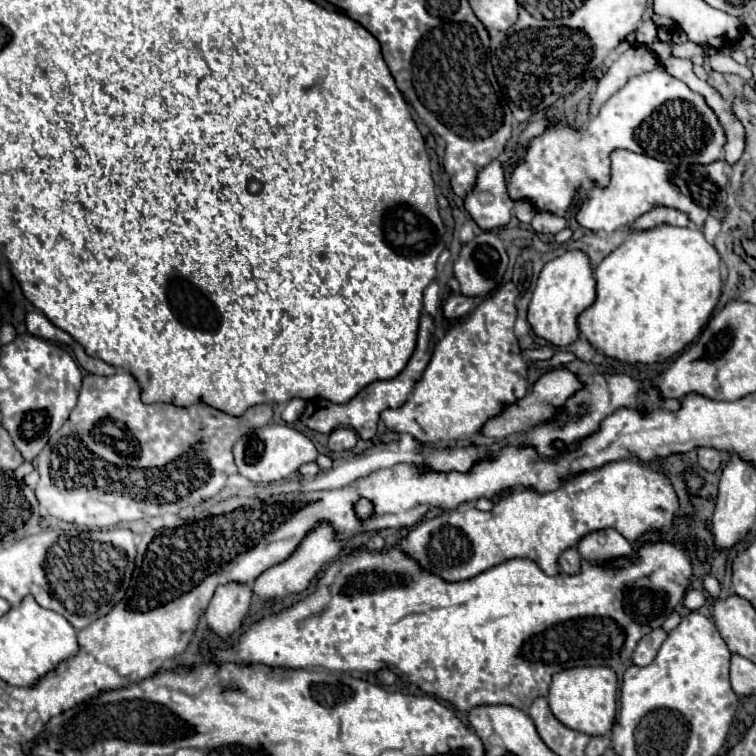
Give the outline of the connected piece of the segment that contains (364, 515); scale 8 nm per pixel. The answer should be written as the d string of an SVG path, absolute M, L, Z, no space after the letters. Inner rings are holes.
M359 499L359 501L353 505L353 511L355 511L357 519L365 521L365 519L373 517L373 503L369 503L369 499Z

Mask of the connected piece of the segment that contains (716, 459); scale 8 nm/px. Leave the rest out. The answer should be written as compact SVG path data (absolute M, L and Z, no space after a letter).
M699 447L697 449L697 455L699 455L699 465L705 469L705 471L717 471L719 465L721 465L721 455L717 449L711 449L711 447Z

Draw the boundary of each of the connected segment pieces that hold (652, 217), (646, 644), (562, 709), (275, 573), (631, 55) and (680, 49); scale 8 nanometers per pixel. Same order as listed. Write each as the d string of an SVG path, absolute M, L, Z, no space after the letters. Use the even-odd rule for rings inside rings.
M655 207L651 211L647 211L645 215L641 215L635 223L633 223L633 231L639 231L639 229L653 229L655 225L661 225L661 223L669 223L669 225L679 225L679 227L687 227L691 225L689 217L683 213L683 211L677 211L677 209L671 209L671 207Z
M663 627L653 629L649 635L645 635L645 637L637 643L637 647L635 647L633 665L637 665L637 667L649 665L649 663L655 659L657 651L659 651L659 647L661 647L661 643L663 643L665 639L667 639L667 633L663 631Z
M573 667L553 675L549 695L553 715L569 729L587 735L607 735L613 727L617 709L617 675L611 667Z
M317 523L317 527L313 527L313 531L309 531L309 535L305 535L305 539L299 543L297 551L293 551L293 555L289 555L289 559L285 559L285 563L277 563L269 569L265 569L253 583L253 593L259 595L261 599L275 599L275 597L287 597L293 593L301 593L309 587L311 579L321 571L321 567L329 561L333 561L343 549L343 541L337 539L337 531L331 523Z
M631 47L629 51L625 51L613 65L611 69L603 75L603 79L599 81L597 91L591 97L591 105L589 105L589 115L595 115L599 111L599 107L615 93L619 91L631 77L653 71L659 67L659 59L655 57L655 53L647 47Z
M688 41L685 44L673 44L672 55L675 57L689 58L694 64L702 65L704 62L704 50L700 45Z

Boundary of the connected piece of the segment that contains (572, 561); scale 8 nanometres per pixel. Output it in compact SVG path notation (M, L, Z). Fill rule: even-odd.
M567 549L561 559L559 565L563 569L563 573L567 575L577 575L577 571L581 571L581 555L577 553L577 549Z

